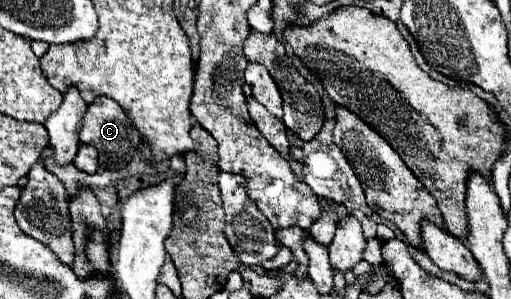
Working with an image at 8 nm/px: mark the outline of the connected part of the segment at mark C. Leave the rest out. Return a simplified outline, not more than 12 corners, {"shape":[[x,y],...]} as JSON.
{"shape":[[98,96],[84,114],[80,144],[106,170],[124,170],[142,138],[124,110]]}

